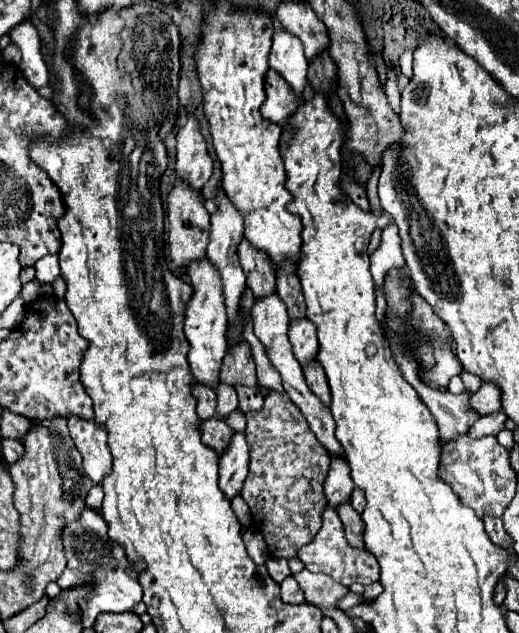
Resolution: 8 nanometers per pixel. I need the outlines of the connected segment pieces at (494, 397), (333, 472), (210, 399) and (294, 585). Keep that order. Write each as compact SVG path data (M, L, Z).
M484 382L482 388L470 400L470 406L474 406L474 410L478 410L478 414L482 414L482 416L502 410L502 390L500 390L500 386L496 382Z
M332 458L330 474L328 474L326 484L324 484L328 504L332 508L338 508L340 504L346 504L350 500L354 488L356 486L350 478L350 468L346 466L346 460L344 458Z
M198 384L198 386L194 386L192 394L194 394L196 400L198 400L198 416L200 416L202 420L216 416L216 394L214 394L214 390Z
M292 574L280 584L280 588L282 588L284 602L290 602L290 604L302 604L304 602L304 592Z

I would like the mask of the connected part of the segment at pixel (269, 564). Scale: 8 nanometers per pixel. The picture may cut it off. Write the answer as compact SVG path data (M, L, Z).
M268 558L268 560L266 560L266 568L268 568L270 576L272 576L276 582L282 582L282 580L290 574L290 568L288 568L288 562L286 562L286 560Z

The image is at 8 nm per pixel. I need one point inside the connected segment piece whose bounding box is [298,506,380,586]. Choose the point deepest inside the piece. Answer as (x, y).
(330, 553)

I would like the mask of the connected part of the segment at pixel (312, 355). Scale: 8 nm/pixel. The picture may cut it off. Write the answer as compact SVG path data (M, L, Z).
M304 318L304 322L290 324L290 342L292 342L294 356L302 366L316 362L320 346L318 346L316 330L308 318Z

